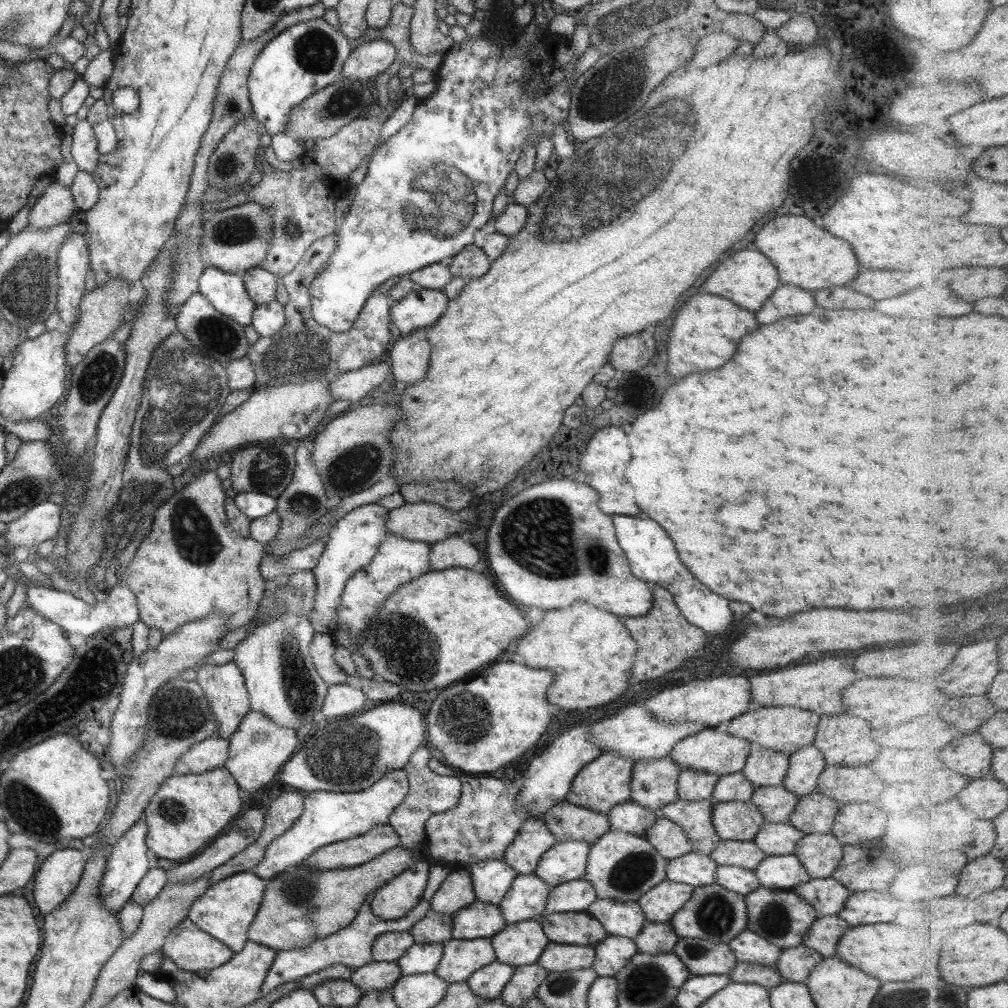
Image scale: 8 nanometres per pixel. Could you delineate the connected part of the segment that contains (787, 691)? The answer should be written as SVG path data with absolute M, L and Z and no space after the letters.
M825 658L816 663L796 665L787 670L777 670L761 676L749 678L751 702L761 707L790 706L823 715L841 714L844 711L841 694L844 689L855 683L855 671L849 664L837 658Z

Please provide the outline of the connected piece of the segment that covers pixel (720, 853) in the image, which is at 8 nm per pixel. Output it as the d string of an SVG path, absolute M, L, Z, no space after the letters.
M719 840L717 847L711 851L709 858L719 866L738 866L745 870L754 871L763 860L764 854L751 841Z

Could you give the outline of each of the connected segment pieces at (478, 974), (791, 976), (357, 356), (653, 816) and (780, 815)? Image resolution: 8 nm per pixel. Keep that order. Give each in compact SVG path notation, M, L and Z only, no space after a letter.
M495 960L469 975L465 981L480 1004L498 1000L505 983L511 978L514 967Z
M801 944L793 948L780 949L777 962L773 968L781 975L784 981L805 983L810 970L813 969L823 957L813 949Z
M335 233L317 239L301 255L301 260L293 267L291 272L280 278L288 297L283 312L285 312L285 325L281 332L270 337L259 337L248 348L253 372L255 372L256 389L269 388L269 386L283 386L297 382L313 380L319 374L345 372L355 370L369 363L379 360L386 351L391 338L389 332L389 307L394 303L388 296L378 291L371 292L361 307L353 326L345 332L333 332L325 326L316 323L311 316L311 300L309 300L309 285L319 273L319 269L329 261L329 255L335 249Z
M629 800L613 806L605 815L608 817L610 831L617 830L644 838L645 832L656 822L658 812Z
M760 786L754 789L749 801L757 807L764 821L787 823L798 798L782 786Z

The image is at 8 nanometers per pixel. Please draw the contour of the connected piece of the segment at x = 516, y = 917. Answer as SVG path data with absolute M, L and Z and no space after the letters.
M534 872L516 875L509 890L496 904L505 924L538 919L551 889Z

